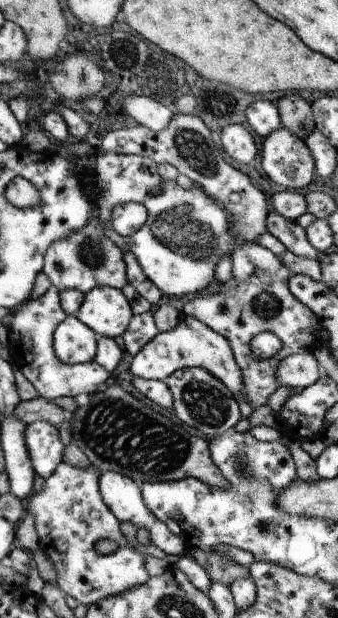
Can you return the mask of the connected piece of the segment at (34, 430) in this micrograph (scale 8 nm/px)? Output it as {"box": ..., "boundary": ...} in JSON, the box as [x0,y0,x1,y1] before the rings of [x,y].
{"box":[26,421,64,479],"boundary":[[[46,421],[28,424],[26,445],[29,446],[34,470],[43,479],[48,479],[62,462],[64,447],[58,439],[58,431]]]}

